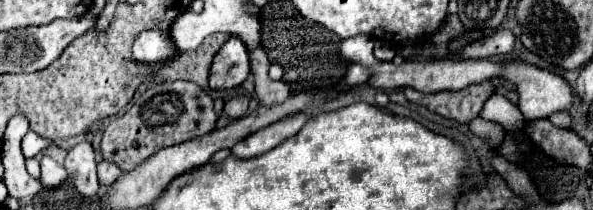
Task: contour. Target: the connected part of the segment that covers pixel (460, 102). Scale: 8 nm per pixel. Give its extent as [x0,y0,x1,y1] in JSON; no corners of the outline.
[404,81,494,123]

